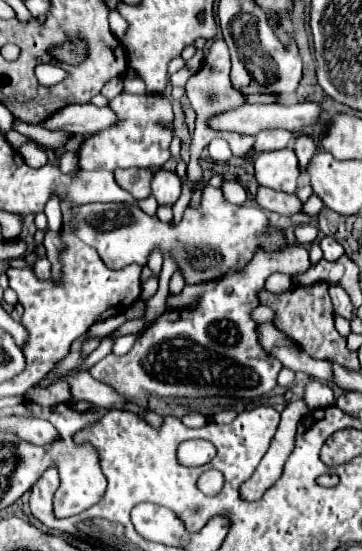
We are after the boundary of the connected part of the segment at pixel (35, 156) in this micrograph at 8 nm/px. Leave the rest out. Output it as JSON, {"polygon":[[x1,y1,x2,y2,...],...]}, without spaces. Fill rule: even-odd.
{"polygon":[[27,143,27,145,23,145,19,149,19,153,21,153,21,157,25,159,25,163,29,167,39,169,39,167,43,167,47,163,47,155,43,153,43,147,39,143,35,143,35,145,33,143]]}

